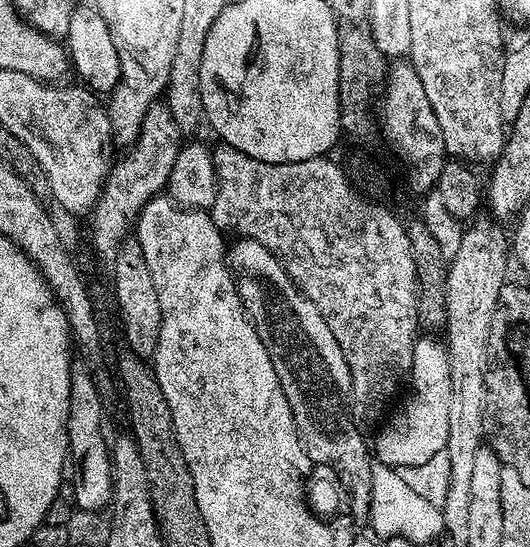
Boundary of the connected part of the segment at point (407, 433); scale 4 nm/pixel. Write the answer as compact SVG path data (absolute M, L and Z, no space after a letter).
M424 334L417 339L410 373L412 393L392 417L389 415L379 425L380 433L376 436L375 459L397 470L422 466L422 462L434 458L446 446L446 434L450 430L450 362L445 341L432 336L435 335Z

